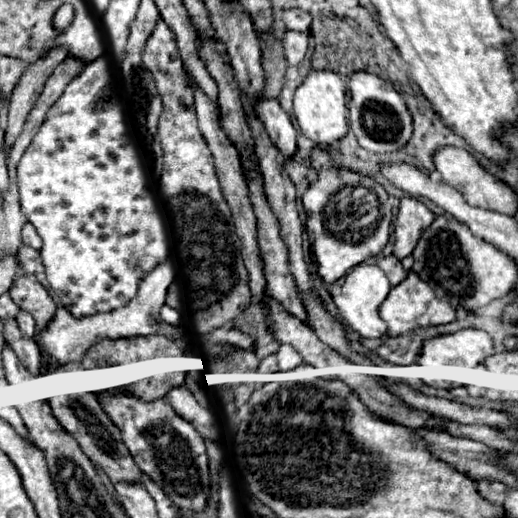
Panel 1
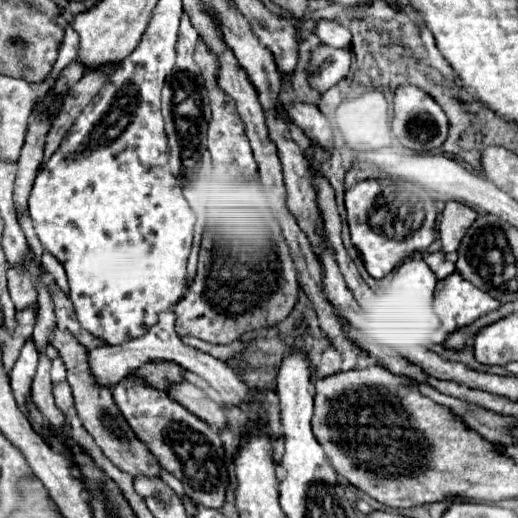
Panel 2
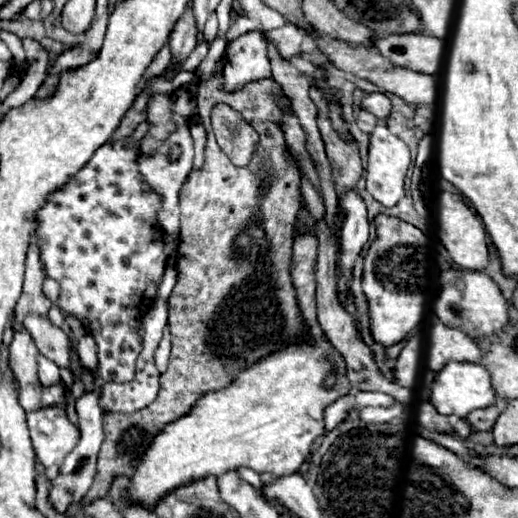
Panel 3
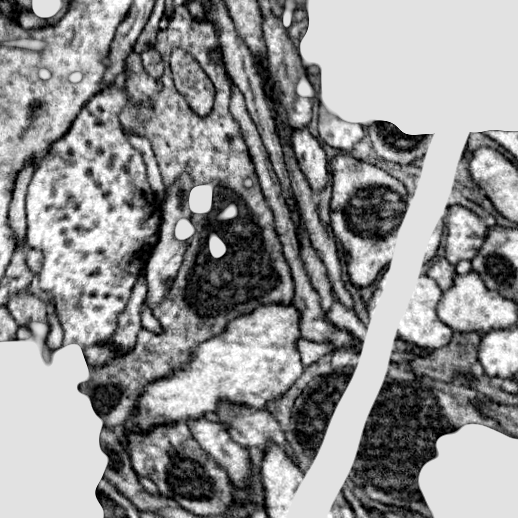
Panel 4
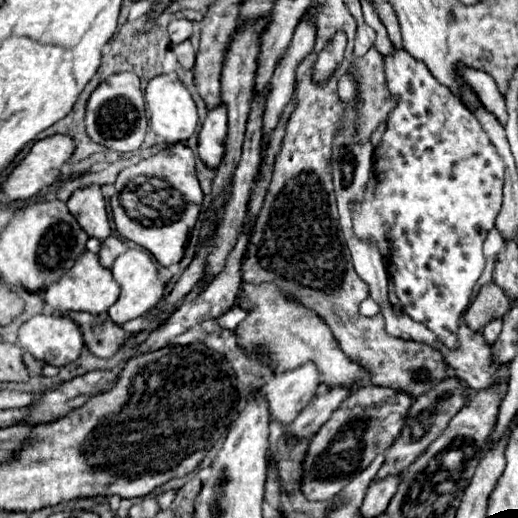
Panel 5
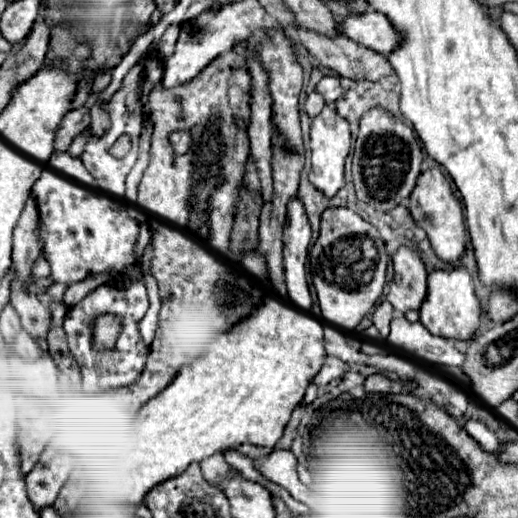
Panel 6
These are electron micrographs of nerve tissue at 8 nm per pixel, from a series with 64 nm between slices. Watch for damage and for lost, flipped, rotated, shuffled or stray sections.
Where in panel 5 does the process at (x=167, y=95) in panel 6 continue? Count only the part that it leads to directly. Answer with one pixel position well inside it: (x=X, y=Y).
(x=298, y=249)

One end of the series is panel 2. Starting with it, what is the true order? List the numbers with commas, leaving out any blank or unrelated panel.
2, 1, 5, 4, 3, 6

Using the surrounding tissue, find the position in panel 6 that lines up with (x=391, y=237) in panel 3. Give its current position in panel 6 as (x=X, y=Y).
(x=333, y=229)

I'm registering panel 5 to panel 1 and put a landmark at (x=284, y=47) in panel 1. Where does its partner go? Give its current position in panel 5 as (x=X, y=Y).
(x=197, y=51)

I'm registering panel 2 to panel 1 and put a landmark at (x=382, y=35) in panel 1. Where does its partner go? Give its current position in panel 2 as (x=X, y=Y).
(x=420, y=42)

